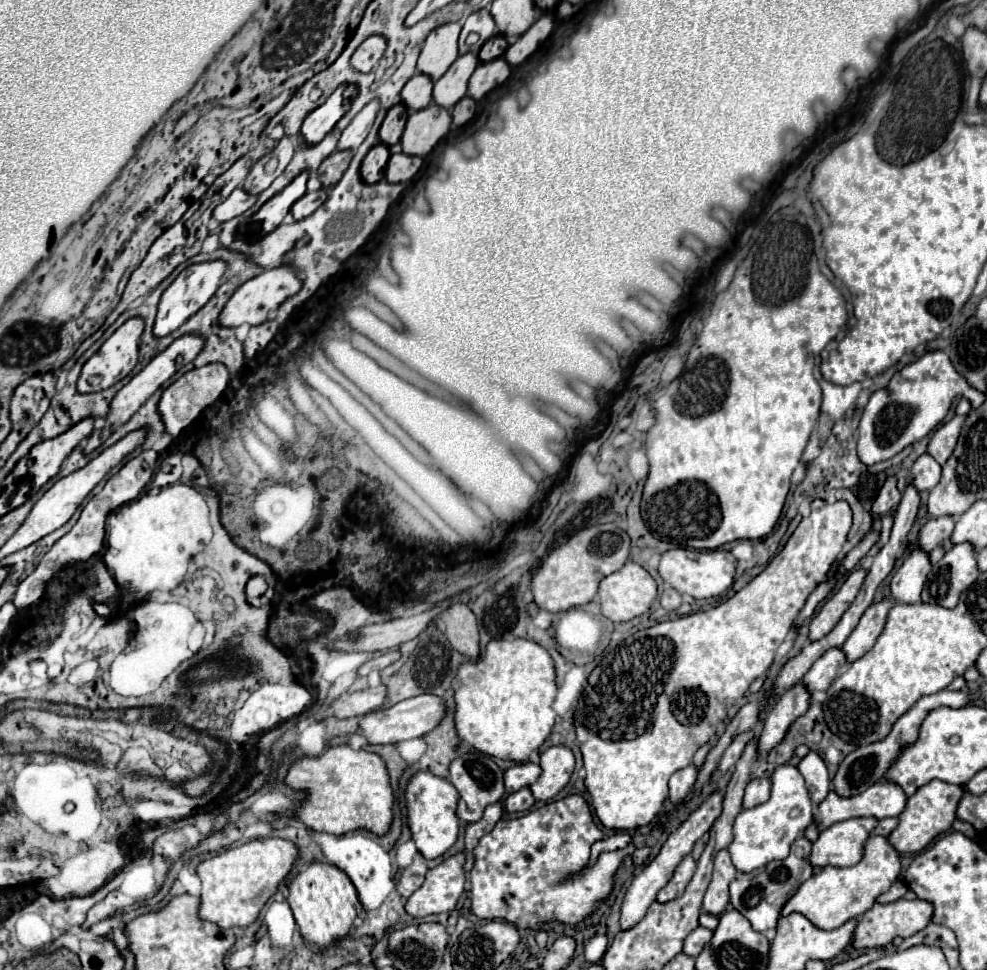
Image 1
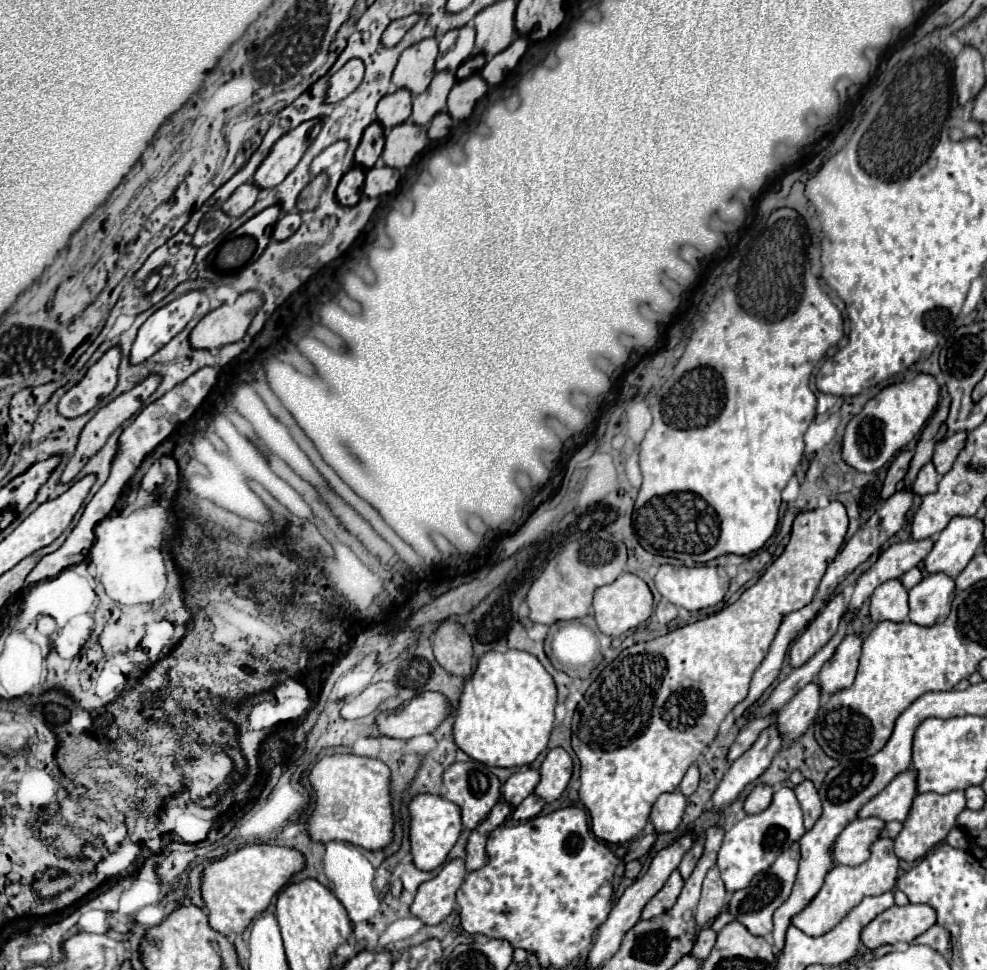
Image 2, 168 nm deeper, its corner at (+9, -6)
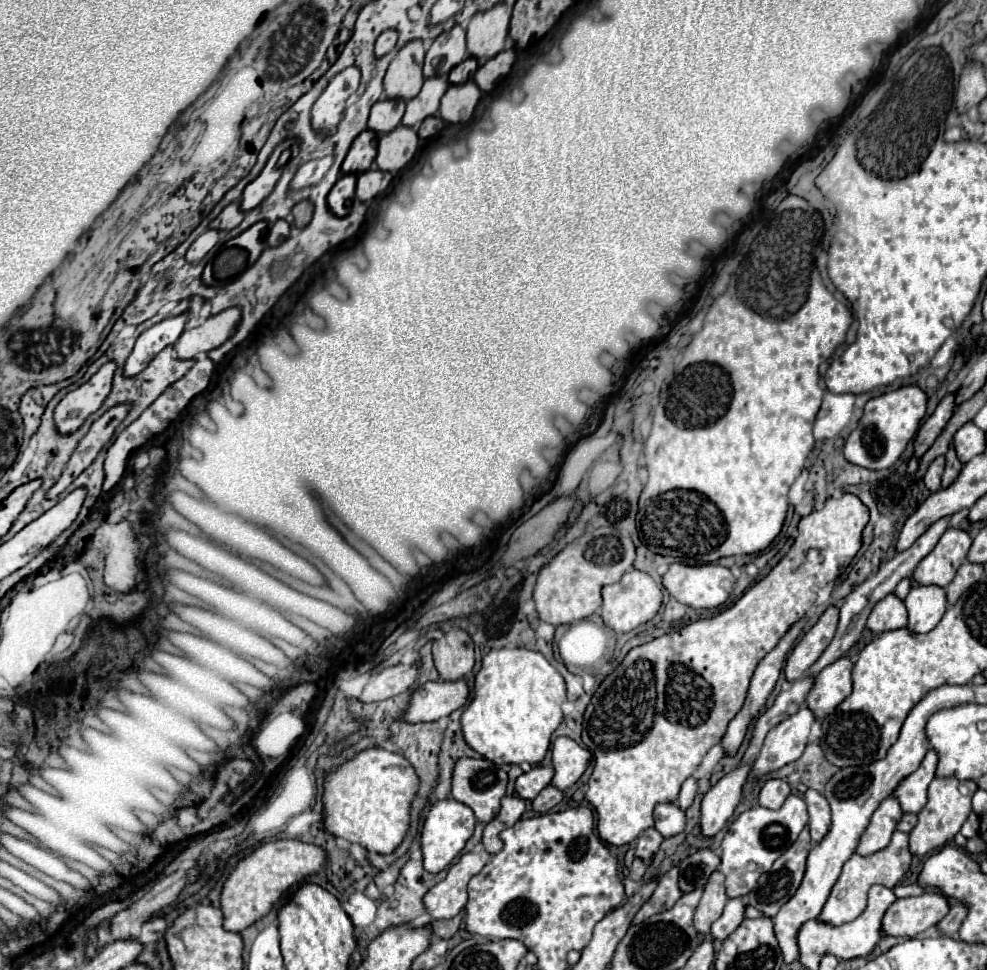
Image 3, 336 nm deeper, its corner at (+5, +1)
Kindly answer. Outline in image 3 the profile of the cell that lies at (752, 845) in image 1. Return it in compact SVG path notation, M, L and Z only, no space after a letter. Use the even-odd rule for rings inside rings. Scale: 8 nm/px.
M790 795L786 803L772 811L766 807L752 807L744 811L732 825L728 827L728 833L722 841L722 863L718 871L726 875L726 895L728 897L744 897L754 889L758 877L766 871L770 871L772 863L796 841L800 831L808 823L808 811L806 803L798 795Z

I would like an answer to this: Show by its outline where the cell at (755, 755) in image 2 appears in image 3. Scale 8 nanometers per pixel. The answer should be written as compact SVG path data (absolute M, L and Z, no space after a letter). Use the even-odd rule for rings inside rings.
M738 767L724 775L702 799L700 829L704 837L714 837L732 817L736 805L742 799L742 787L750 773L750 767Z

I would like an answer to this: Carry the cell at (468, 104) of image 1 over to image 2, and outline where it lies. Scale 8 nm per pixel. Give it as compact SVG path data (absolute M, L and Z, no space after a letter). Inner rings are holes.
M440 112L438 116L434 116L430 128L428 128L428 136L432 140L440 140L440 138L446 138L448 132L450 132L450 126L452 126L452 116L448 112Z

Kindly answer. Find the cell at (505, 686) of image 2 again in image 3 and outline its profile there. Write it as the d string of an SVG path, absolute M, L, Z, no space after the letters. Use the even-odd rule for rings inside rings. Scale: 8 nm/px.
M522 647L492 649L482 659L482 669L476 675L476 683L474 683L474 697L468 703L466 711L462 713L464 739L474 751L478 751L488 761L494 761L496 765L506 765L506 763L520 765L522 761L536 765L544 759L550 747L550 737L562 723L560 707L564 701L566 701L564 679L558 673L558 669L546 661L542 653L522 649Z

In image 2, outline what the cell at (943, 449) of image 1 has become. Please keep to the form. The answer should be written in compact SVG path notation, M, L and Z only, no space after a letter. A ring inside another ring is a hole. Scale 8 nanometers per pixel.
M954 432L952 436L946 436L936 442L932 464L936 466L938 474L946 474L952 468L952 462L956 460L958 452L962 450L966 440L966 432Z

